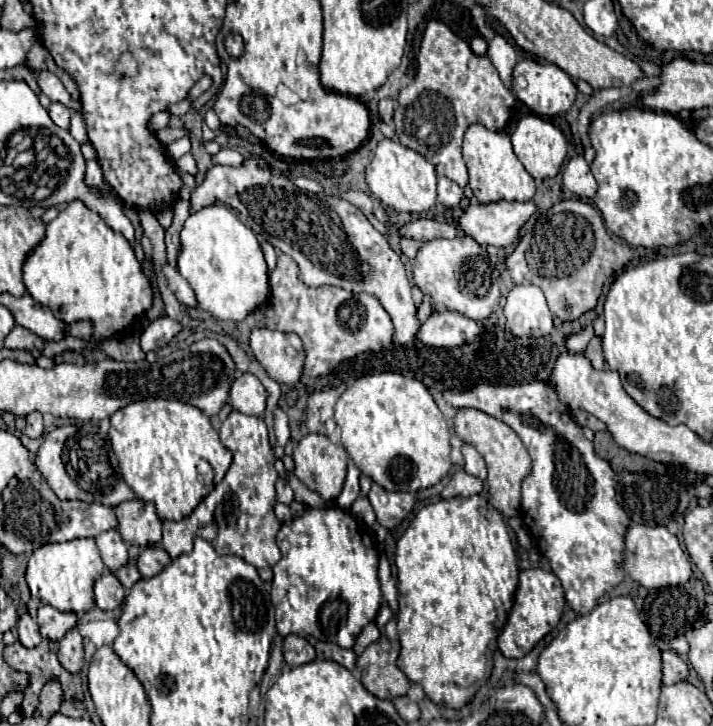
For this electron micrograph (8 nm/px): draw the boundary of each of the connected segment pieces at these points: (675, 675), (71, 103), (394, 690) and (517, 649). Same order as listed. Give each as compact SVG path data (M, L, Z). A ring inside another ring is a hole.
M663 651L663 685L681 683L689 677L689 665L675 653L675 651Z
M41 71L39 75L39 89L51 99L63 103L71 111L81 111L81 103L69 95L69 91L63 87L63 83L49 71Z
M381 635L381 639L369 645L357 659L361 683L379 699L393 701L395 697L405 695L411 687L407 675L397 667L399 649L399 641L391 641Z
M523 569L515 591L513 607L507 615L503 629L497 635L497 647L505 657L525 657L561 619L565 607L565 595L561 581L545 569Z

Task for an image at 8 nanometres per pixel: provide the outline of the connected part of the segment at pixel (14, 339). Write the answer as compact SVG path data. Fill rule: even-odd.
M15 325L13 331L3 339L3 347L5 349L23 349L23 351L33 351L33 349L43 349L45 341L41 337L37 337L35 333L27 331L21 325Z

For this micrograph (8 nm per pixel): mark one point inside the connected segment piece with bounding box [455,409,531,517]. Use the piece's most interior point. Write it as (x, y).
(508, 463)

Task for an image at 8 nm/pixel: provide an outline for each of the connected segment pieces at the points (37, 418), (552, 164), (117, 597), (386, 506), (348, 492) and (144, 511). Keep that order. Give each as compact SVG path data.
M29 413L27 415L25 435L31 437L31 439L37 439L37 437L43 435L43 419L41 419L41 413Z
M525 115L515 131L511 133L511 145L513 145L513 151L515 155L519 157L519 161L523 163L523 167L527 169L527 173L535 179L535 181L543 181L543 179L549 179L549 177L555 177L565 161L565 155L567 155L567 139L565 135L553 127L549 121L537 117L537 115Z
M107 573L95 581L95 605L99 609L117 609L125 599L125 589L115 575Z
M373 483L373 487L371 487L367 497L369 497L369 501L371 501L373 509L375 509L377 521L385 529L393 529L393 527L401 525L401 521L411 513L413 503L415 503L411 493L385 491L377 483Z
M349 463L347 481L345 481L345 485L343 485L341 495L337 497L337 505L339 505L341 509L349 509L351 503L353 503L357 497L359 497L359 469L357 469L353 463Z
M141 499L125 501L115 507L115 515L119 519L119 533L125 543L147 547L161 541L163 523L153 503L145 503Z

